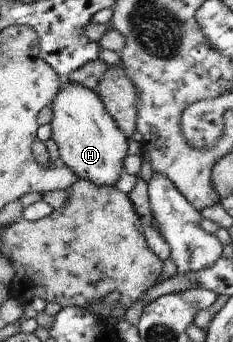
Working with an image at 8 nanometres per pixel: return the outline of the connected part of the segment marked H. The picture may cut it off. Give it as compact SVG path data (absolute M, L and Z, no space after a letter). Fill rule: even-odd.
M65 79L64 85L59 87L58 94L55 95L50 108L53 113L50 122L51 139L58 146L60 159L72 169L79 179L102 184L103 186L114 186L122 173L123 159L127 157L129 139L123 131L120 131L118 124L107 110L101 97L95 90L84 87L80 83L68 82L68 79Z

